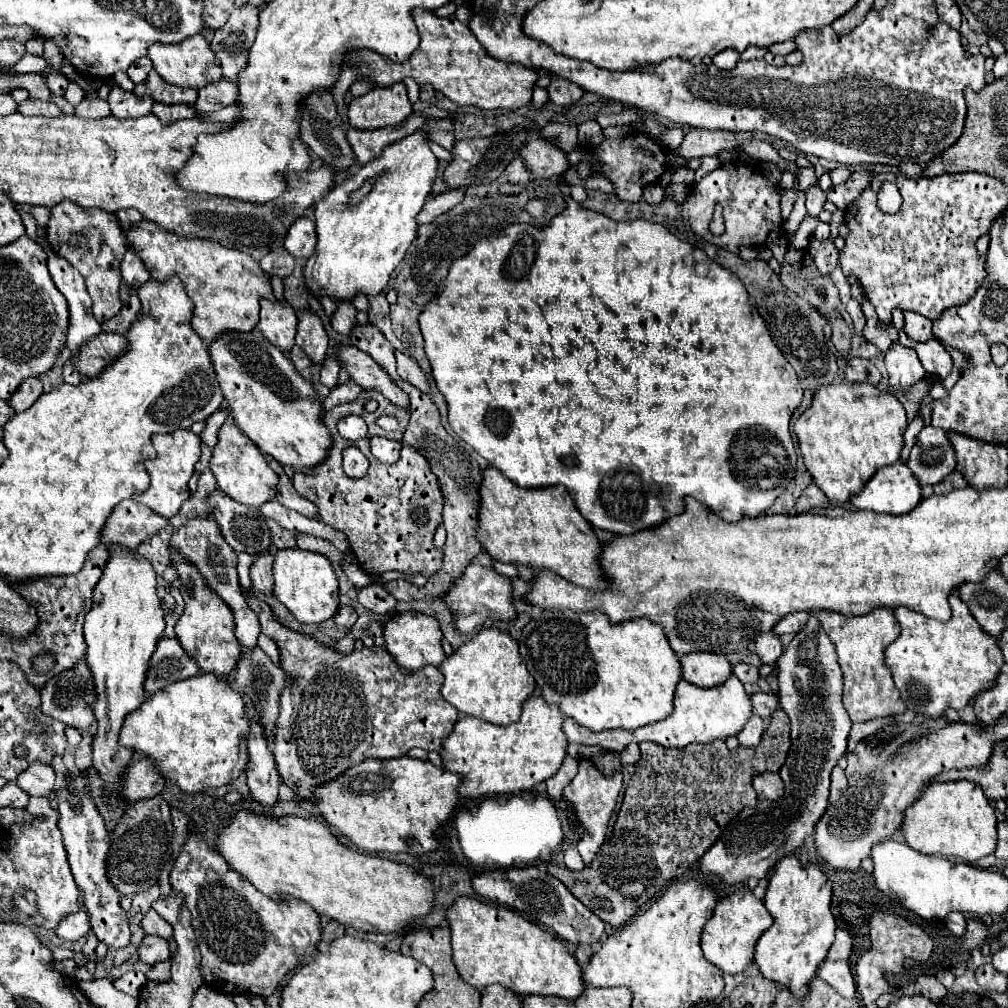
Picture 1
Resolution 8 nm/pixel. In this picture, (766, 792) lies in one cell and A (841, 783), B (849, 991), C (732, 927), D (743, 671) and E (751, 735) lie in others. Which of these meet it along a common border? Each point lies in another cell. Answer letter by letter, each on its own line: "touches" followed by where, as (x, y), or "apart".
A: apart
B: apart
C: apart
D: apart
E: apart

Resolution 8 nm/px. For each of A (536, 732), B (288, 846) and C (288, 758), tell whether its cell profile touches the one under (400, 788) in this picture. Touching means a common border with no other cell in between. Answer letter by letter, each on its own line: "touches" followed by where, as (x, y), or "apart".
A: touches (458, 776)
B: touches (359, 850)
C: touches (350, 767)

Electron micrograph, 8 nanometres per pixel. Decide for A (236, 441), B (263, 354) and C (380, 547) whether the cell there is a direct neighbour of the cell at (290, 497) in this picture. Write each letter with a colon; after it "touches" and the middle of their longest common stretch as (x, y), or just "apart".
A: touches (277, 475)
B: touches (276, 462)
C: touches (305, 497)

